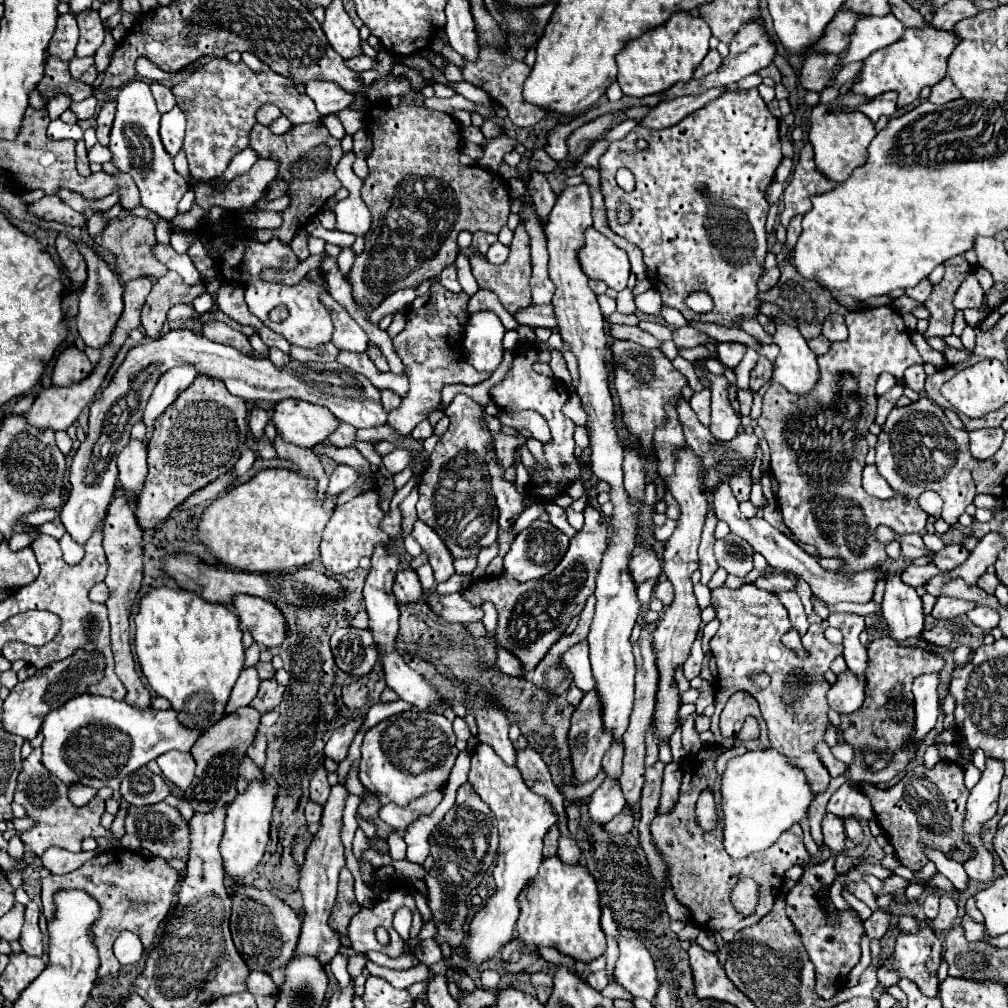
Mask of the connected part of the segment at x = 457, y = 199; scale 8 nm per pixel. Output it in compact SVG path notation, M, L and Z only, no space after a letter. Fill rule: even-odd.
M374 104L366 114L374 150L366 158L370 174L362 186L362 200L372 212L372 226L366 234L366 248L356 256L346 280L352 286L356 304L370 312L390 294L402 288L416 288L450 266L456 260L456 236L462 230L498 234L510 216L510 204L506 182L498 174L490 174L480 166L460 164L460 126L450 114L406 104L398 108Z

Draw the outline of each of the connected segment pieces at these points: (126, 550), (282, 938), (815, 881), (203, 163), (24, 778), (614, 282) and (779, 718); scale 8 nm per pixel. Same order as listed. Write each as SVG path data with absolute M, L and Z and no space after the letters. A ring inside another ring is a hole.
M116 494L108 506L106 518L104 518L104 552L108 558L108 574L104 584L110 588L110 598L106 600L106 608L108 608L108 618L112 624L112 650L114 650L114 660L116 660L116 674L122 680L122 684L126 686L128 694L126 700L132 704L140 704L140 706L150 706L150 694L144 688L140 676L136 674L134 668L134 658L132 658L132 650L130 650L130 612L136 600L136 594L142 586L142 578L144 578L144 548L142 548L142 528L136 520L136 514L132 510L132 506L128 504L128 500L124 500L122 494Z
M250 886L234 888L230 930L232 930L234 944L250 970L270 972L288 964L298 944L300 924L302 924L300 916L276 894L268 890L256 890Z
M828 858L820 864L814 864L804 872L796 888L786 896L786 914L796 926L796 930L802 934L804 946L808 948L810 958L814 960L816 966L816 994L822 998L832 998L838 990L844 988L848 972L858 964L860 960L860 936L862 936L862 926L856 924L856 916L852 912L840 912L840 928L832 928L826 910L822 908L820 900L816 898L816 892L822 886L830 886L836 878L834 870L834 858Z
M212 58L208 64L194 68L188 76L172 86L176 106L186 114L188 128L182 150L186 152L190 174L196 180L210 180L222 176L230 160L248 148L250 130L256 124L256 112L264 104L274 104L292 124L320 122L322 116L306 94L294 88L294 80L284 78L272 70L254 72L242 60L238 64L226 58Z
M34 748L32 754L24 760L22 770L18 774L18 786L14 792L14 802L18 802L20 806L24 806L26 816L30 816L36 824L24 832L20 838L26 846L30 846L30 850L36 856L42 856L48 848L58 846L70 852L80 852L80 842L88 836L92 838L106 838L112 844L118 844L118 840L112 836L112 832L104 830L104 826L100 824L100 816L104 814L104 800L94 796L86 806L76 808L70 800L68 800L68 788L62 780L58 780L52 772L48 772L48 768L44 768L42 764L42 748Z
M586 228L584 246L578 250L578 262L588 278L606 282L614 290L624 290L630 276L630 262L624 250L594 228Z
M744 584L744 588L716 588L712 590L712 602L716 606L716 616L720 618L720 630L710 640L710 650L718 658L718 680L716 680L716 696L714 706L716 712L712 716L712 732L716 736L716 744L728 746L726 738L722 738L718 728L720 710L726 706L730 694L738 690L750 692L762 710L762 716L768 724L768 736L772 740L772 748L788 756L790 764L802 768L812 784L816 794L826 792L830 784L830 774L822 760L816 754L816 744L824 742L824 734L830 726L828 718L828 702L826 692L830 684L824 678L824 672L830 668L832 660L842 656L844 648L840 644L832 644L824 636L824 628L820 624L812 624L808 634L802 636L802 646L808 652L806 658L800 658L794 650L782 644L782 636L792 628L788 610L776 598L776 594L756 588L754 584ZM768 674L770 684L766 690L760 690L752 684L752 676Z

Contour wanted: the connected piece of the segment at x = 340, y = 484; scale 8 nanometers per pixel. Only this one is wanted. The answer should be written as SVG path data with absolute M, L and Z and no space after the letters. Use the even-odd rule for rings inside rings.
M340 464L340 466L332 472L332 476L330 476L328 496L330 496L330 498L336 498L336 496L342 494L344 490L348 490L348 488L356 482L356 478L358 478L358 474L356 474L354 468Z

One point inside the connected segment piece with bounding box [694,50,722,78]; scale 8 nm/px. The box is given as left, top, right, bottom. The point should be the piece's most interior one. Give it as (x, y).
(712, 61)

